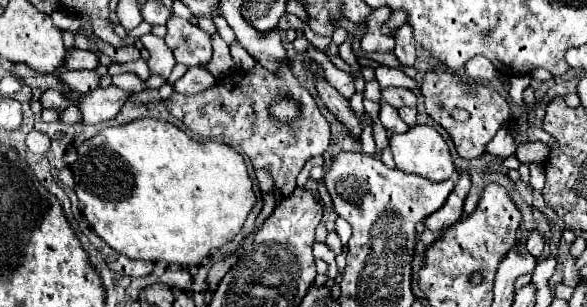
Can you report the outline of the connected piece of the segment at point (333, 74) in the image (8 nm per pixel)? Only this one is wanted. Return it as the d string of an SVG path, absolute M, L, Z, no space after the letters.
M309 48L309 58L321 64L321 68L323 68L323 76L329 80L329 84L331 84L333 88L337 88L337 92L339 92L341 96L345 96L345 98L351 100L353 90L355 90L353 76L349 76L347 72L337 70L337 68L331 64L331 60L329 60L323 52L317 52L317 50Z

